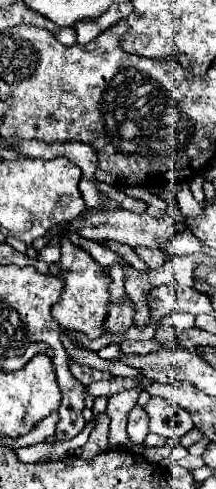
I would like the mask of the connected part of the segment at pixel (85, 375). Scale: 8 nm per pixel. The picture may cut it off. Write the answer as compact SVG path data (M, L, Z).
M70 363L70 371L72 371L72 375L74 375L82 385L90 385L90 383L94 383L94 381L110 379L110 377L112 377L110 371L98 371L98 369L92 369L92 367L78 365L78 363Z

